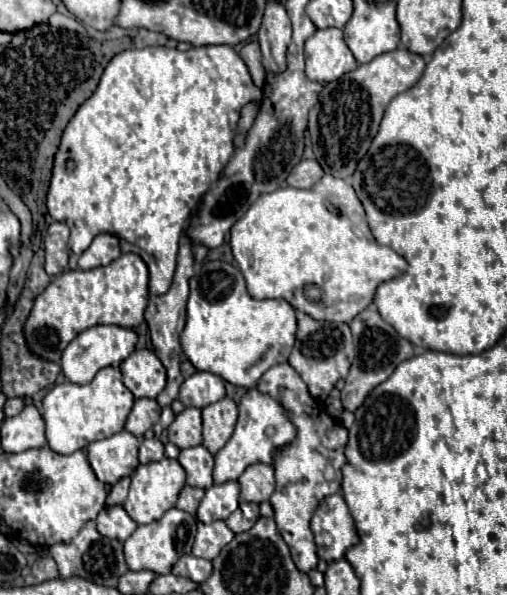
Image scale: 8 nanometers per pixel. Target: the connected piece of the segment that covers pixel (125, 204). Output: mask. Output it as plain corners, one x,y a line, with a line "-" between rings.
227,45
191,47
187,51
145,47
117,53
105,67
97,91
65,127
55,155
47,209
55,221
71,229
71,251
81,255
101,233
117,235
149,255
143,257
149,269
149,293
155,297
165,295
175,275
181,231
187,227
193,207
217,183
223,167
235,153
233,127
237,127
241,107
245,103
261,105
261,99
263,91
253,83
245,61

